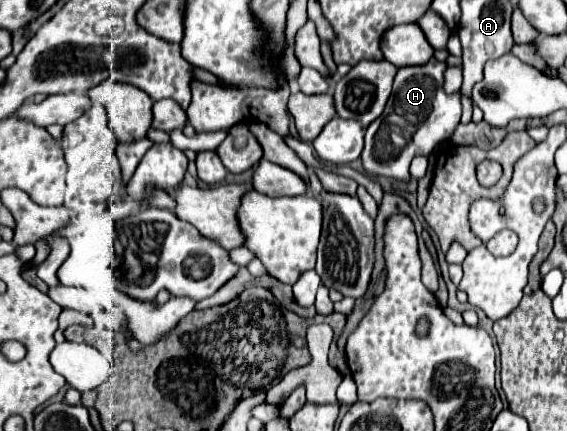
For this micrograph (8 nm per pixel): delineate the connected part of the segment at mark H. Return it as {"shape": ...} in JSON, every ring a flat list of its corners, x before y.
{"shape":[[431,57,425,65,401,67,395,75,393,93,385,105,385,111,375,119,365,133,363,167,371,175,385,175,391,179,409,181,409,165,415,155,429,155,433,147,447,141,461,117,459,91,447,95,443,89,443,73,447,63]]}

